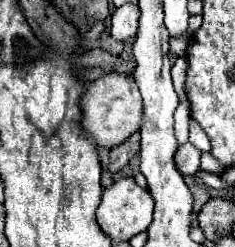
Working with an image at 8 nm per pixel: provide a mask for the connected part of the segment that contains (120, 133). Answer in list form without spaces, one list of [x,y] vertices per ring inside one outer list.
[[[110,73],[92,83],[88,83],[82,95],[82,127],[96,139],[100,147],[112,149],[122,145],[132,133],[140,131],[144,117],[142,117],[142,97],[138,85],[128,73]]]

